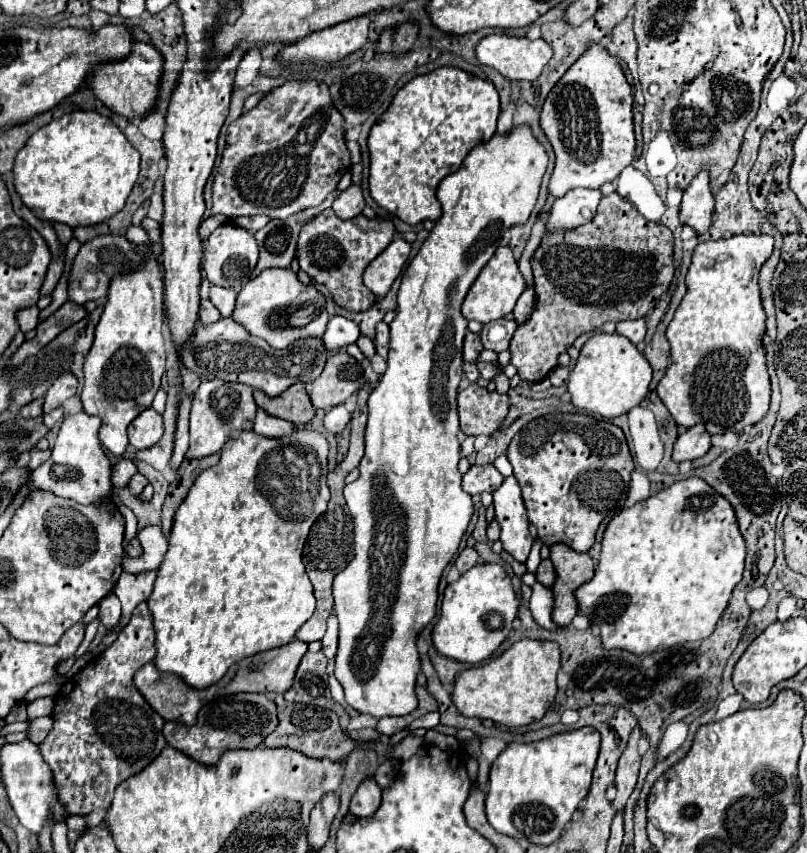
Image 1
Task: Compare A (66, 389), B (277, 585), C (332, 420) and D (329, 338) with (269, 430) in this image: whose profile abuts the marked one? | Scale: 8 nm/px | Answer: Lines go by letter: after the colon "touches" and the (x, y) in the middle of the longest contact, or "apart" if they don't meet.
A: apart
B: touches (273, 437)
C: apart
D: apart

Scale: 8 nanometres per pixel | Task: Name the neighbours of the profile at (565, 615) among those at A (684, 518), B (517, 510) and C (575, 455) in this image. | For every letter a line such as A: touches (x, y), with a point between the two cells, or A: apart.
A: touches (579, 586)
B: apart
C: touches (568, 546)

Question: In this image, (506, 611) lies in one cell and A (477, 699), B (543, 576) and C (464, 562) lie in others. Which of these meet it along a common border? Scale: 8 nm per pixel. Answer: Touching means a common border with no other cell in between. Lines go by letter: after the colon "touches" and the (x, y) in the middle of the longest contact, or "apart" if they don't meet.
A: touches (480, 663)
B: apart
C: touches (469, 570)

